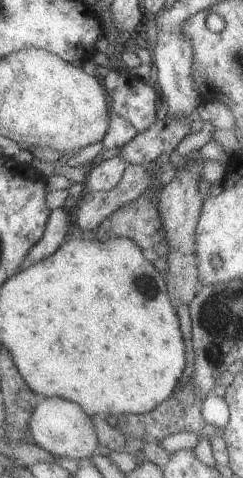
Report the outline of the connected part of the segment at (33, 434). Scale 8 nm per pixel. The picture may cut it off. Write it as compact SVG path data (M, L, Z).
M43 397L36 406L30 420L29 441L38 444L54 456L76 459L90 459L98 454L100 444L95 425L88 414L74 402L59 397Z

